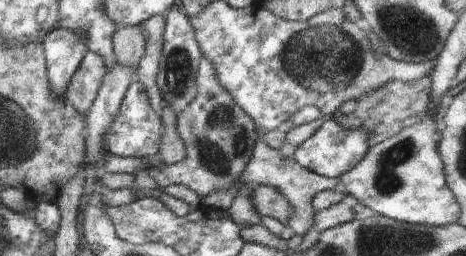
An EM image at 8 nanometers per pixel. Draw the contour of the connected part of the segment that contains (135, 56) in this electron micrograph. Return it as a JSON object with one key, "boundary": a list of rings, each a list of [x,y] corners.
{"boundary":[[[138,26],[117,27],[112,36],[112,45],[116,62],[135,71],[146,47],[141,29]]]}

